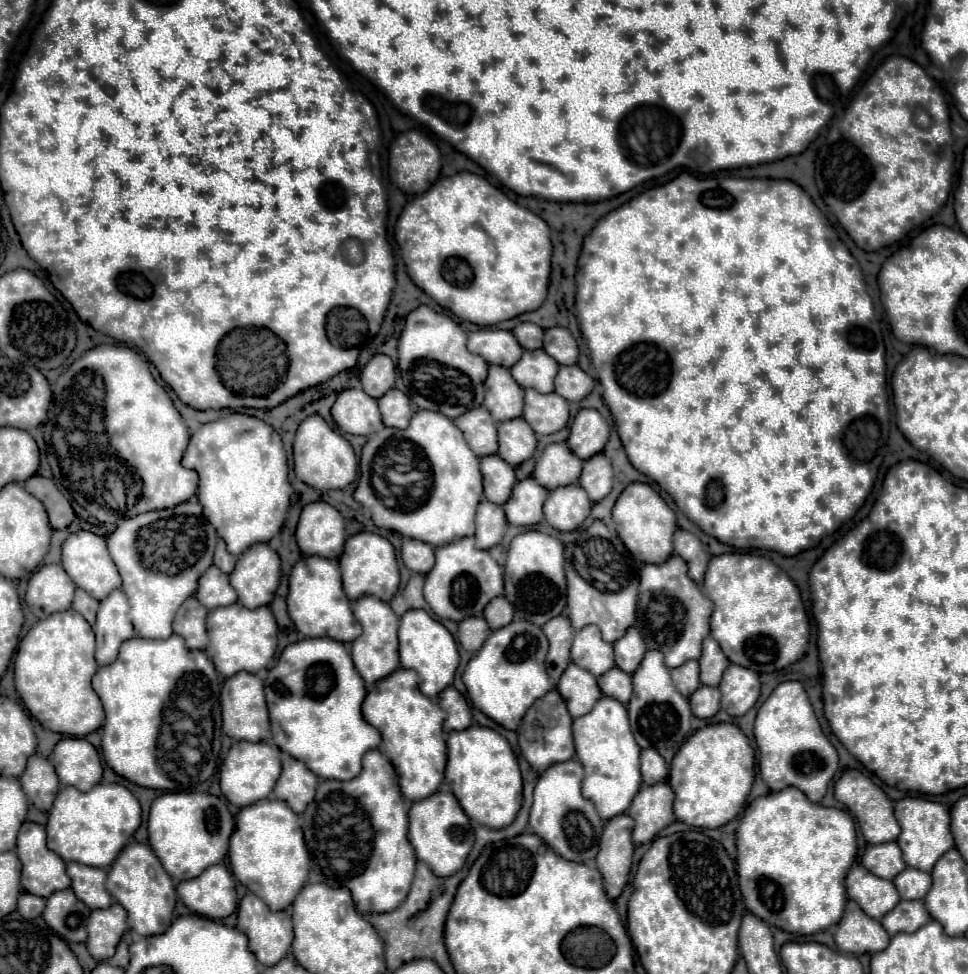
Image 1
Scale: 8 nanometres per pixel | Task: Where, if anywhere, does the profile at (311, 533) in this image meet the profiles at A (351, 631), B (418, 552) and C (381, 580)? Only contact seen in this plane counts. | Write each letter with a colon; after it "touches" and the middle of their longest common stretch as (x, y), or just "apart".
A: touches (320, 556)
B: apart
C: touches (342, 548)

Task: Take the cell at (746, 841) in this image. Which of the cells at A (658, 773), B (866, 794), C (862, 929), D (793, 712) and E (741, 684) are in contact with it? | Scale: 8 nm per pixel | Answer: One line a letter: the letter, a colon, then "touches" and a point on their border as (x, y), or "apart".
A: apart
B: touches (852, 817)
C: touches (842, 913)
D: touches (799, 790)
E: apart

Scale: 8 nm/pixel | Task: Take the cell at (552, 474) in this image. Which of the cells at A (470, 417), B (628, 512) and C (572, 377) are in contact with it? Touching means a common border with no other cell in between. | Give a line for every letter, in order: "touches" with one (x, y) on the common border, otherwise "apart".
A: apart
B: apart
C: apart

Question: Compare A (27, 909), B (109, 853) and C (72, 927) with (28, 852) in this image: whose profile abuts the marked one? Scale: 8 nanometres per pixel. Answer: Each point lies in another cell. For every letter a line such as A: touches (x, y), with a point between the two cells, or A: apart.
A: touches (33, 894)
B: touches (50, 848)
C: touches (57, 890)

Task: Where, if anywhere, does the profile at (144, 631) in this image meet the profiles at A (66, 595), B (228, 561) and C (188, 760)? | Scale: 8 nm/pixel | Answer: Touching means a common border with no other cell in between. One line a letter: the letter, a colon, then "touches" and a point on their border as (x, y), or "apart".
A: apart
B: touches (214, 551)
C: touches (153, 638)

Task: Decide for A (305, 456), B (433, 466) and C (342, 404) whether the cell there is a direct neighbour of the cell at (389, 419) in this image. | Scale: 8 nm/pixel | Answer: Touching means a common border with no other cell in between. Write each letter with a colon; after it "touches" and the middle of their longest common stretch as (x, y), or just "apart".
A: apart
B: touches (400, 428)
C: touches (380, 413)

